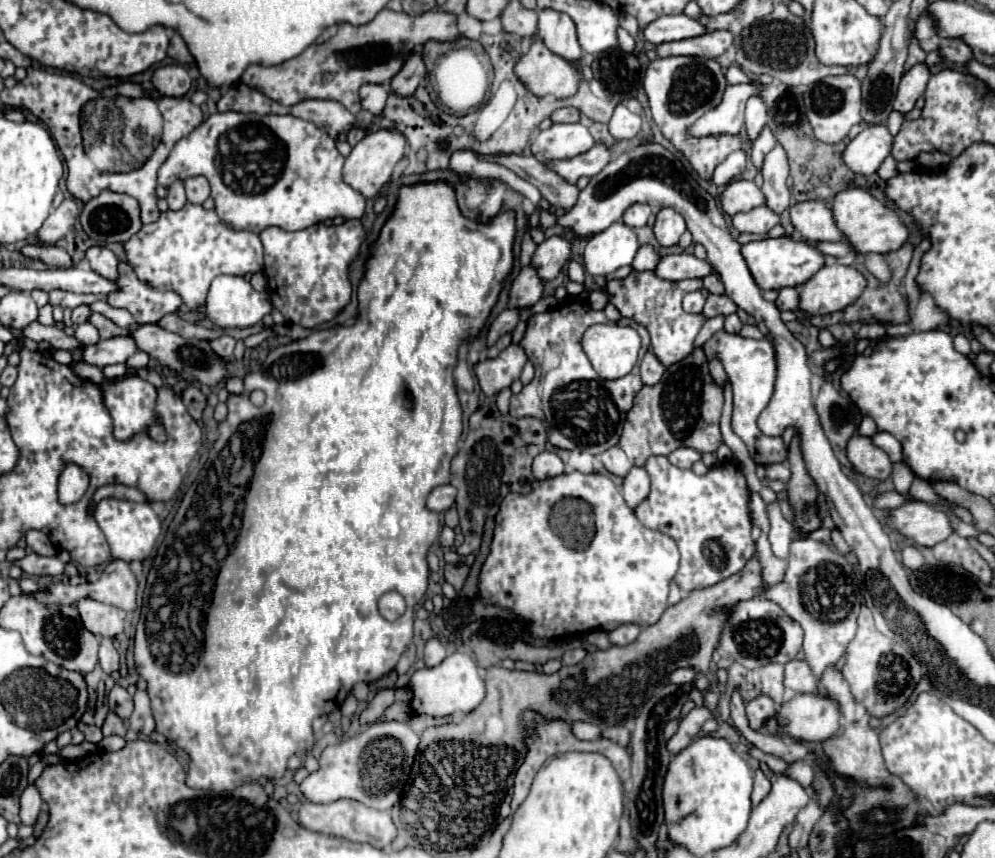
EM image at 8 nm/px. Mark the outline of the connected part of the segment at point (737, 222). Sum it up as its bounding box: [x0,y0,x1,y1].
[731,206,779,234]

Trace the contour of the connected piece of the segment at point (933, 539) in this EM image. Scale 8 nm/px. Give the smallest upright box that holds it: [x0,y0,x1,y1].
[885,502,953,548]

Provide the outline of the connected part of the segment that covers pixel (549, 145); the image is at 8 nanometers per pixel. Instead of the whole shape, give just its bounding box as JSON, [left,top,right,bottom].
[531,124,595,162]

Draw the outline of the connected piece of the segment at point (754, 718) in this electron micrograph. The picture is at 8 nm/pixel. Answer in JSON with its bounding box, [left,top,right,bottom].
[747,694,779,730]

